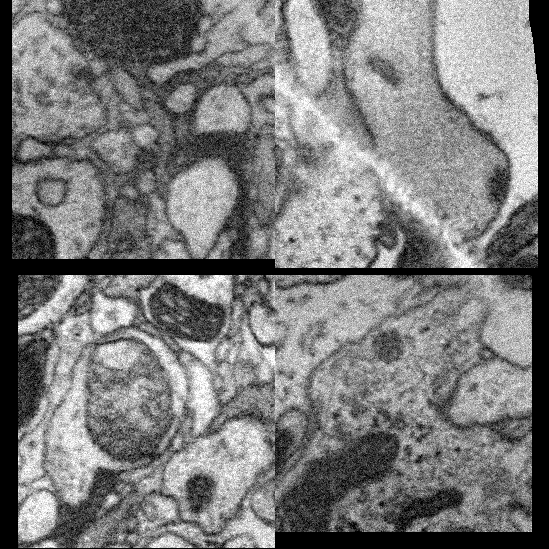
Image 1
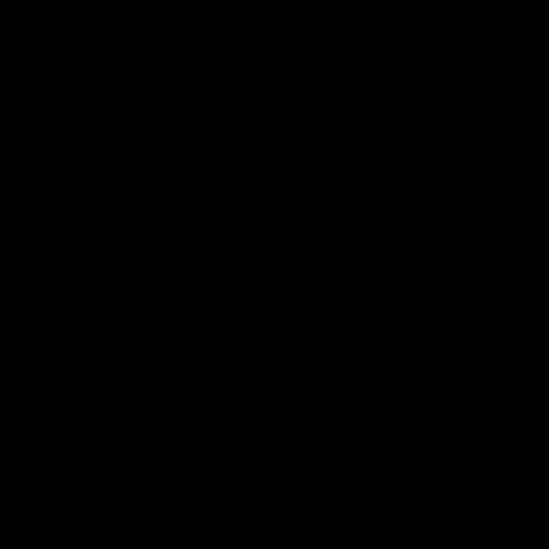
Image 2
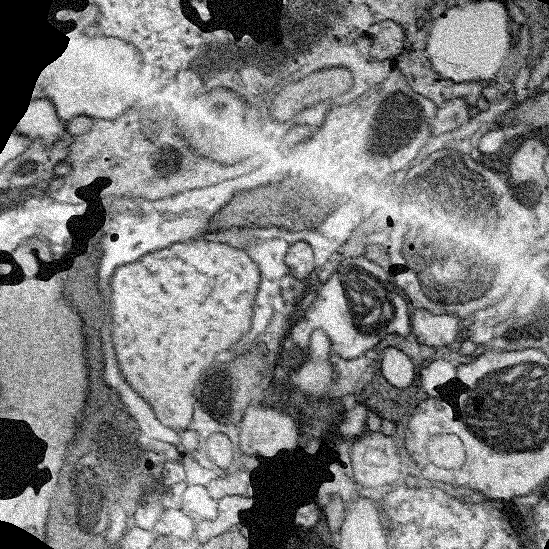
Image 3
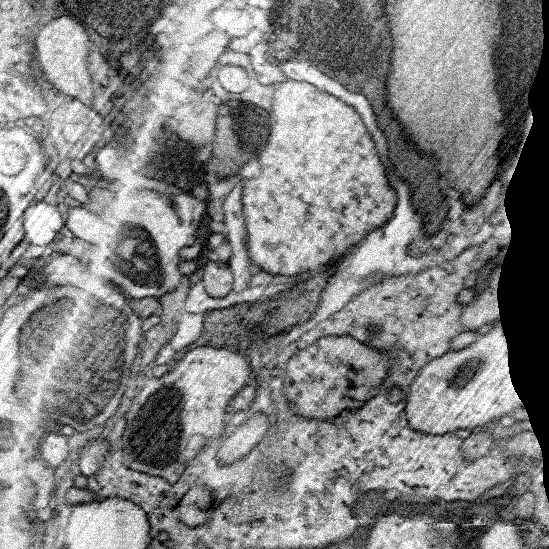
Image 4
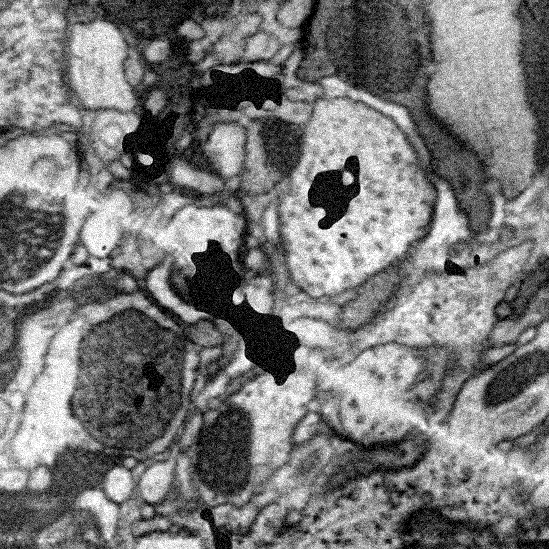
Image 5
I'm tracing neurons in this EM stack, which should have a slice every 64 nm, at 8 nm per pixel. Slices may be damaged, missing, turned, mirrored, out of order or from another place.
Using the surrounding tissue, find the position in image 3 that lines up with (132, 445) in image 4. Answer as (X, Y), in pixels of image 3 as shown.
(418, 119)

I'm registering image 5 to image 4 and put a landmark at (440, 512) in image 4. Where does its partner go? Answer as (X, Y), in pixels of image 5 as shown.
(505, 528)

